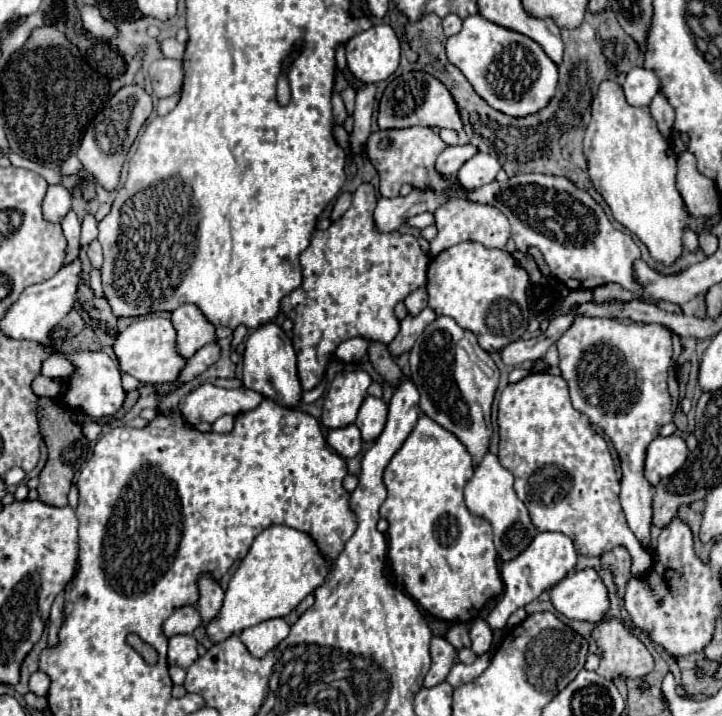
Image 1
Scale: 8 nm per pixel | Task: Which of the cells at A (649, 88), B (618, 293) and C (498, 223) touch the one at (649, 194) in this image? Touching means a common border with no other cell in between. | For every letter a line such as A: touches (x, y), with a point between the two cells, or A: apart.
A: touches (627, 101)
B: apart
C: apart

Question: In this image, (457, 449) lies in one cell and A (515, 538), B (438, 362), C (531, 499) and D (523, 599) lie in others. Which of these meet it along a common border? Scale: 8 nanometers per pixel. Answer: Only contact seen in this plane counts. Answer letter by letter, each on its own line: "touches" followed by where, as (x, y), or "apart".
A: touches (480, 515)
B: touches (452, 433)
C: apart
D: touches (501, 580)

